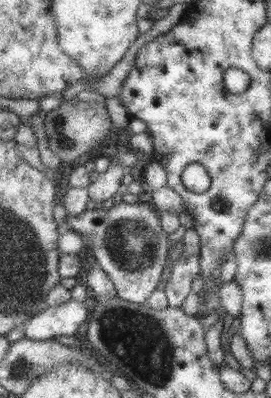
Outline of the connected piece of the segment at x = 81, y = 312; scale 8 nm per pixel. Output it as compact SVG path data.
M69 300L59 307L51 307L32 317L23 327L25 338L53 340L57 336L73 336L90 314L89 302Z

